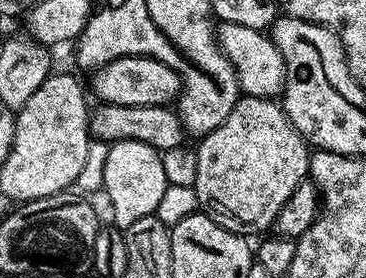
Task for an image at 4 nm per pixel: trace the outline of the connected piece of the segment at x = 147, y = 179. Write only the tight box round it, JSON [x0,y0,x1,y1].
[102,141,167,228]

